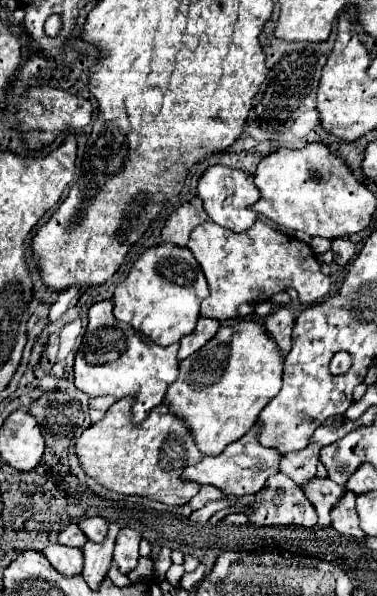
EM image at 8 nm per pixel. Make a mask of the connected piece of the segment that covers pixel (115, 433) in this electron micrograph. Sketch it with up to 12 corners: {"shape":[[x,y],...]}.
{"shape":[[134,397],[78,437],[90,477],[116,493],[188,503],[204,457],[168,403],[134,425]]}

